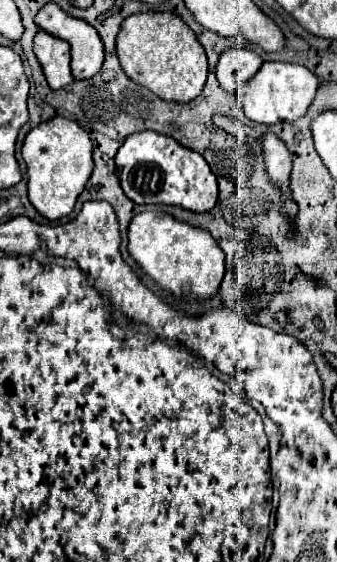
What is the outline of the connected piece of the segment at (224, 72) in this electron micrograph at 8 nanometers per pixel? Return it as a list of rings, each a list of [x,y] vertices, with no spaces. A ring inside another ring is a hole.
[[[231,48],[219,56],[217,80],[223,90],[239,96],[239,88],[243,86],[243,82],[251,80],[259,72],[261,64],[263,60],[259,54],[245,48]]]

